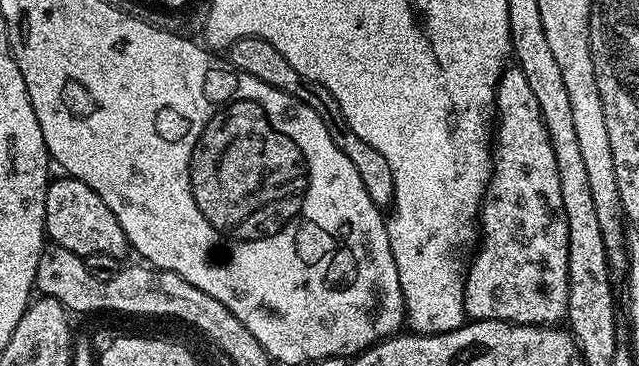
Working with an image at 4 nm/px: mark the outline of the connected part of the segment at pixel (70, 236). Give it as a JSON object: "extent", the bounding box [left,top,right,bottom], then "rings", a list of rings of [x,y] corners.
{"extent":[45,178,131,262],"rings":[[[72,178],[50,179],[49,189],[47,190],[47,198],[45,199],[45,234],[46,237],[56,247],[63,250],[71,250],[79,257],[94,256],[95,254],[107,254],[115,257],[119,262],[124,261],[125,255],[130,255],[131,247],[127,234],[123,232],[123,226],[119,226],[119,222],[115,218],[115,214],[111,214],[111,210],[107,206],[107,202],[103,202],[103,198],[99,198],[99,194],[95,194],[95,190],[91,190],[91,186],[87,186],[81,180]]]}

